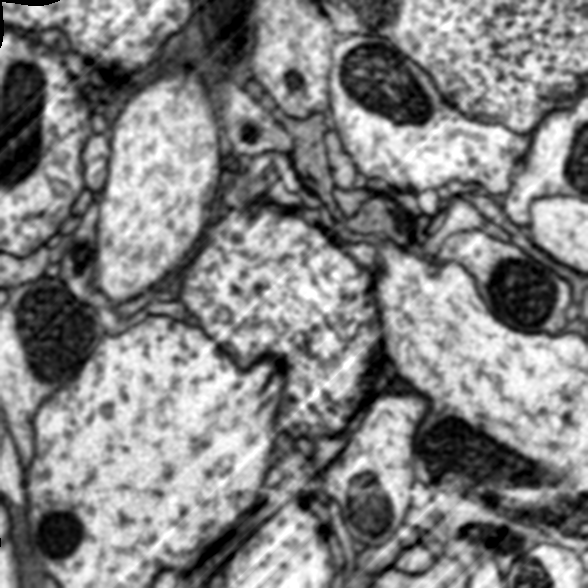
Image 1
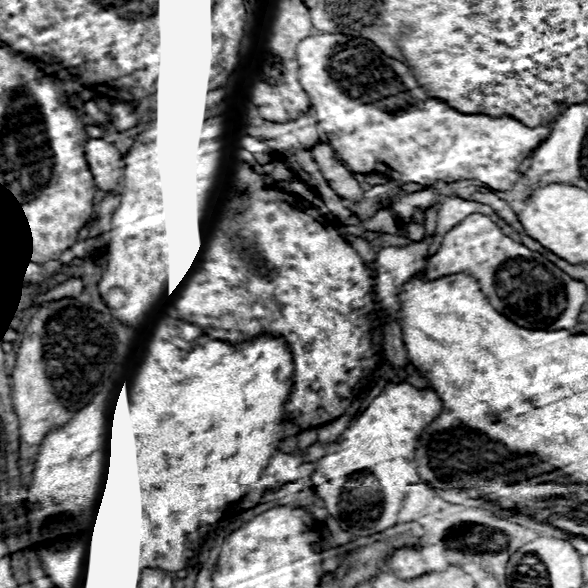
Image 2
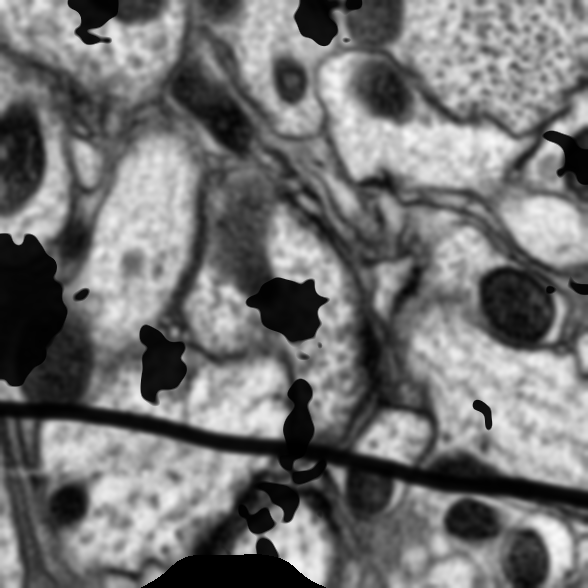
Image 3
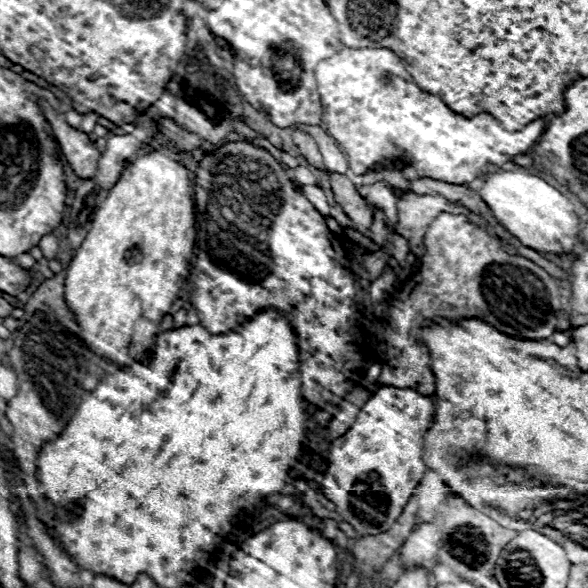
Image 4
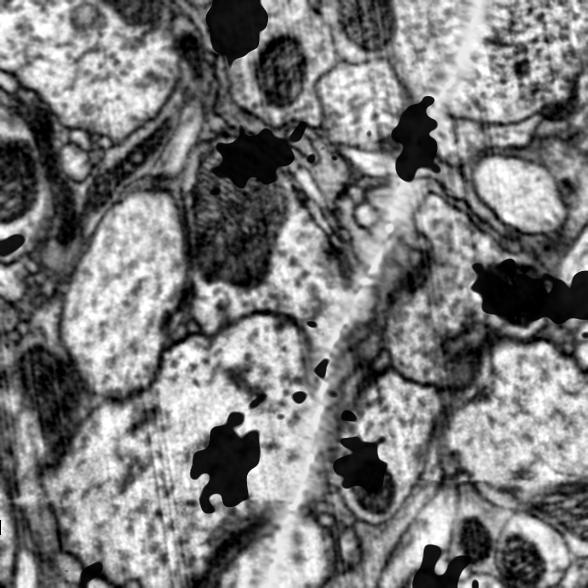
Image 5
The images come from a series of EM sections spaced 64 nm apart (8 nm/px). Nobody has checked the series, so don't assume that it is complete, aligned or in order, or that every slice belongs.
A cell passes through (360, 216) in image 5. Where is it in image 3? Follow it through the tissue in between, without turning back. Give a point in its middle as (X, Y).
(393, 214)

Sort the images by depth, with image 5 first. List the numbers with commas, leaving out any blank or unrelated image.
5, 4, 3, 2, 1

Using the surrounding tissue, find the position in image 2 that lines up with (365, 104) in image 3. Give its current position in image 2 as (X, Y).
(349, 92)

